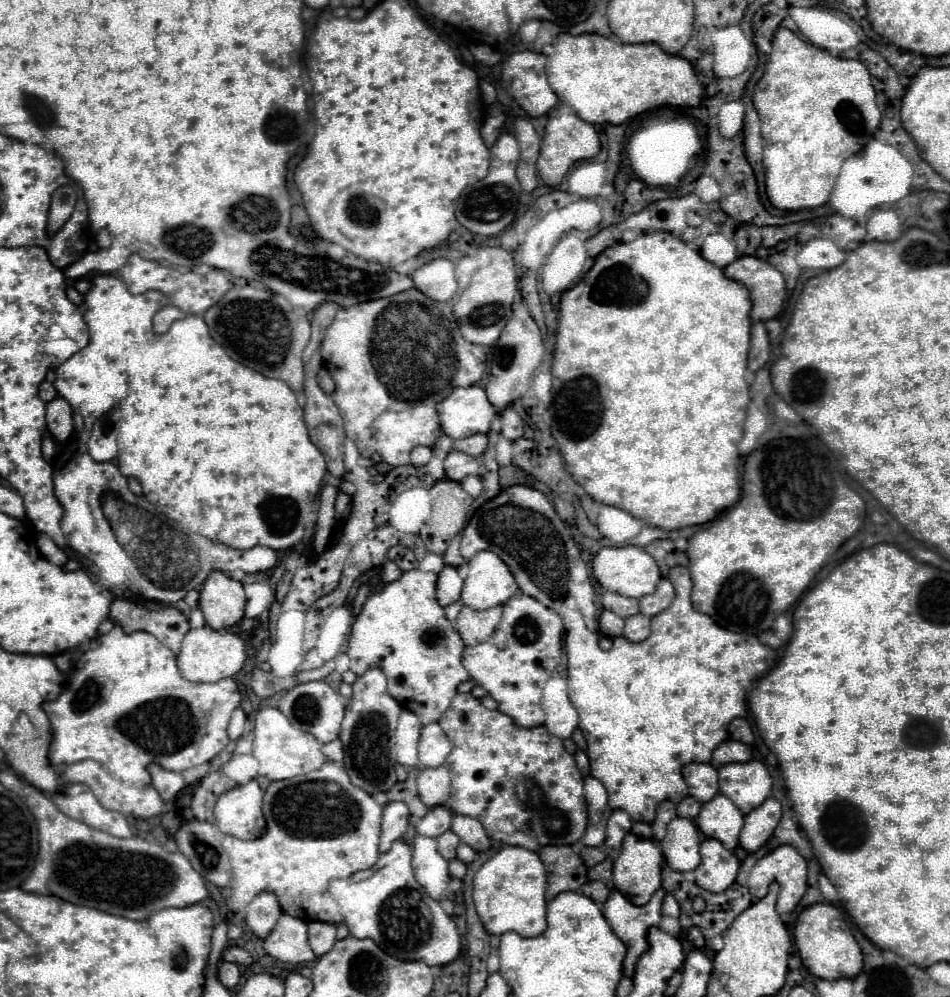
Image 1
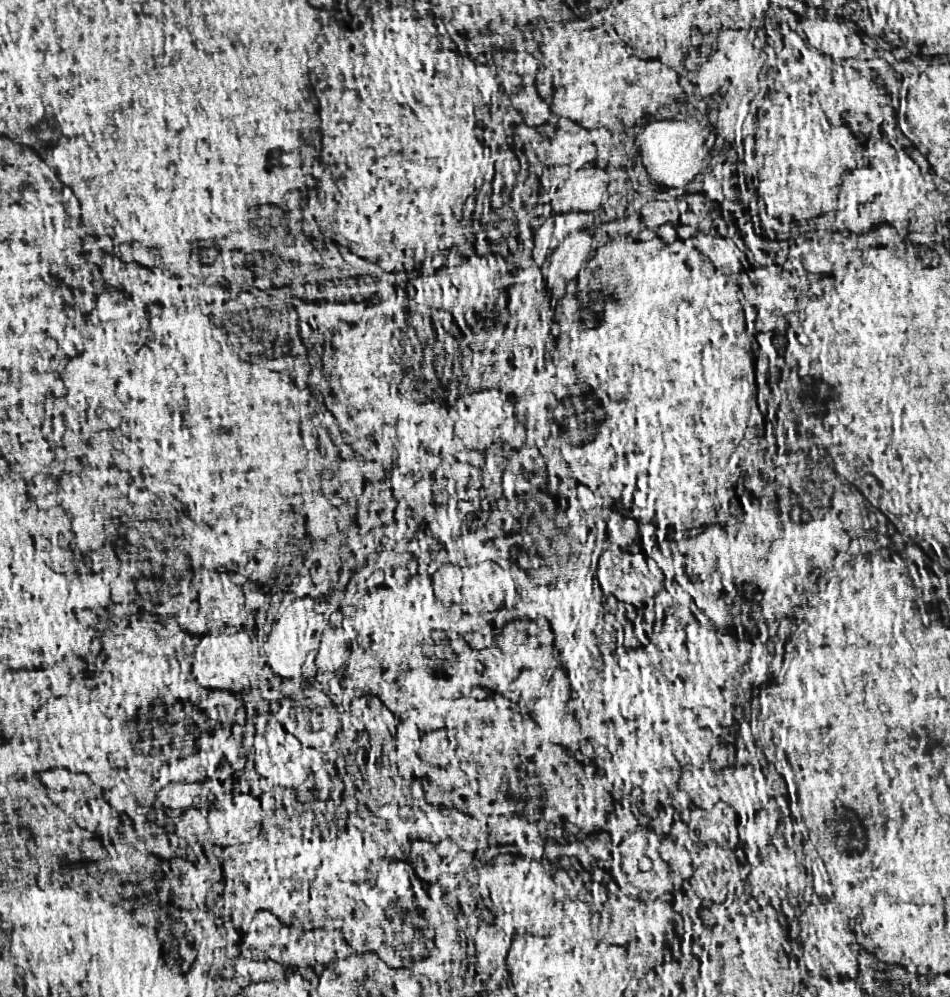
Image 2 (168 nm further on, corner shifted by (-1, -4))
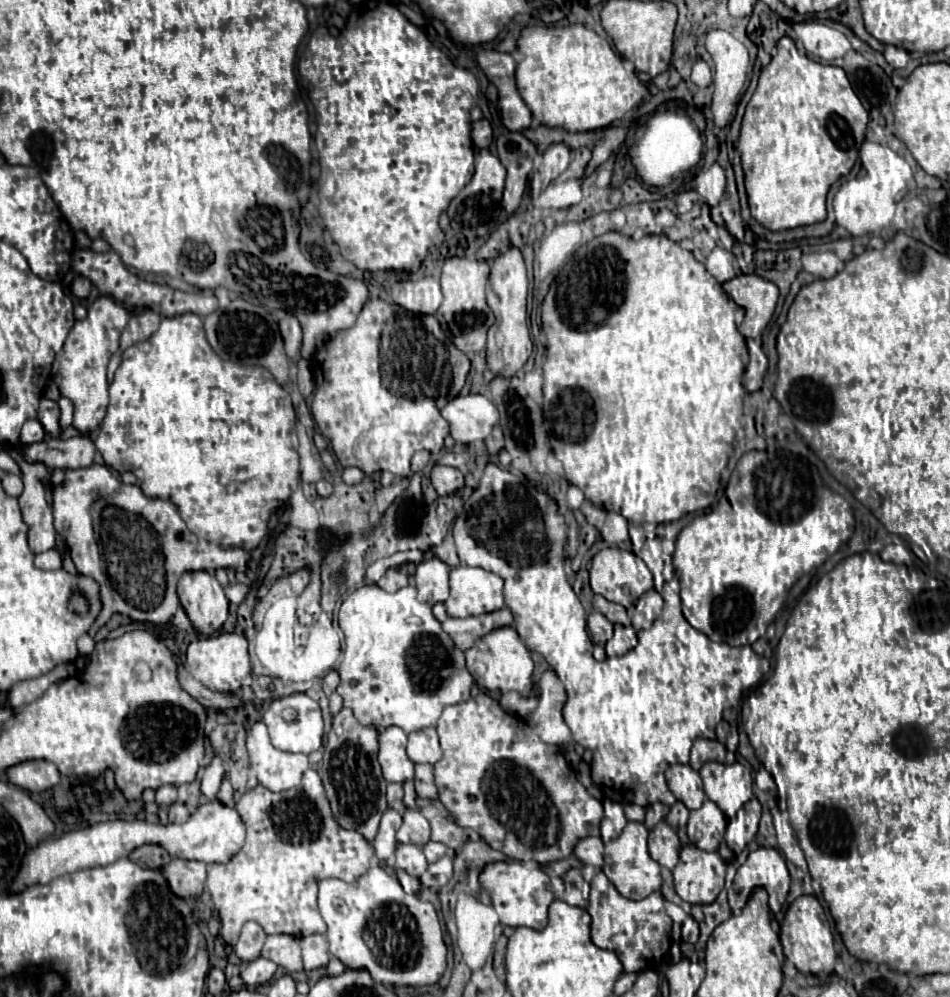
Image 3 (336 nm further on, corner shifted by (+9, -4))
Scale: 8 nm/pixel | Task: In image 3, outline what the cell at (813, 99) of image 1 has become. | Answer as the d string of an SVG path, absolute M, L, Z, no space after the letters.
M782 38L776 46L776 56L772 56L772 62L760 72L758 88L746 106L737 142L754 220L768 230L790 230L824 222L826 194L840 176L846 176L854 168L858 148L864 142L866 124L868 112L850 88L842 68L814 62L800 54L790 38Z

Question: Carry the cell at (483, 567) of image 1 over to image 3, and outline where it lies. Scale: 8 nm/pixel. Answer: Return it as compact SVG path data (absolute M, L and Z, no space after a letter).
M460 564L450 570L450 598L444 602L448 616L454 618L468 618L468 616L480 616L486 612L500 610L504 606L502 598L502 578L486 572L482 568L472 568L466 564Z

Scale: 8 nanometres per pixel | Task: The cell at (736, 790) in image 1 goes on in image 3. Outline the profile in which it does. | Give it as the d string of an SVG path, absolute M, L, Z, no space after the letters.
M710 762L700 768L706 796L722 808L728 818L734 818L736 812L753 795L753 776L742 764L718 764Z

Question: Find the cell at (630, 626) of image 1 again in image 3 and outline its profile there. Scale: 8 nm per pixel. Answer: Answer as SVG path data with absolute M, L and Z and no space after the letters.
M614 626L614 636L606 642L606 654L608 656L622 656L628 650L632 650L638 643L637 633L632 626Z

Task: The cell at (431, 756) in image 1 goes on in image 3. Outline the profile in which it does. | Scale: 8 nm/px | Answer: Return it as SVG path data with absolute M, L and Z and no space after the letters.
M422 728L418 732L410 732L408 734L408 756L416 764L418 762L436 764L442 758L436 728Z

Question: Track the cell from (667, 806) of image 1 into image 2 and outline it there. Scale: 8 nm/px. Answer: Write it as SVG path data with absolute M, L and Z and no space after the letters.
M671 805L666 806L661 809L658 816L652 820L652 829L660 834L660 836L664 836L664 834L668 834L670 831L675 819L675 809Z

